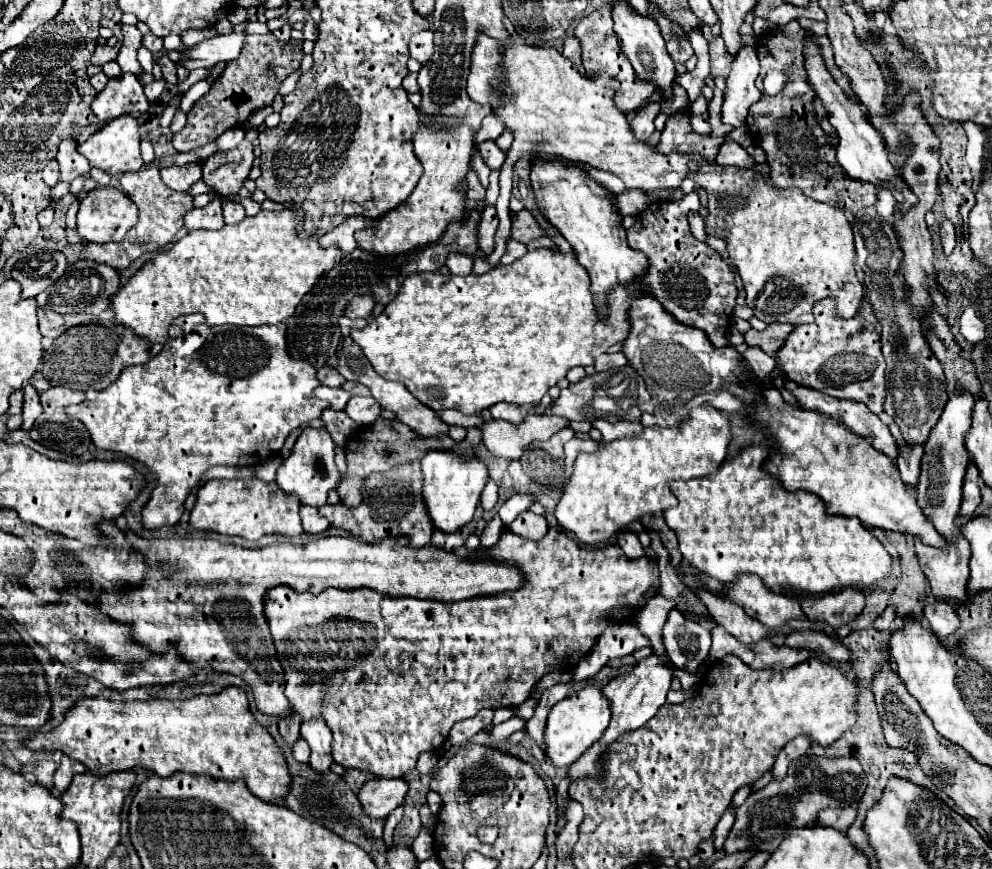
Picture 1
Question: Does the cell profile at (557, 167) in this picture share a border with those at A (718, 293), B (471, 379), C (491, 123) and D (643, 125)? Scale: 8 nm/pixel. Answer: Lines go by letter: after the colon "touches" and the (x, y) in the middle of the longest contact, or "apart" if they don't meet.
A: touches (639, 251)
B: touches (590, 289)
C: apart
D: apart

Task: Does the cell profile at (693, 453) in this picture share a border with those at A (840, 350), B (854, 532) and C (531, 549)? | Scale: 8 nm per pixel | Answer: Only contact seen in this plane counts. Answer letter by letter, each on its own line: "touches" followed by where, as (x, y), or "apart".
A: apart
B: touches (688, 480)
C: touches (588, 546)

